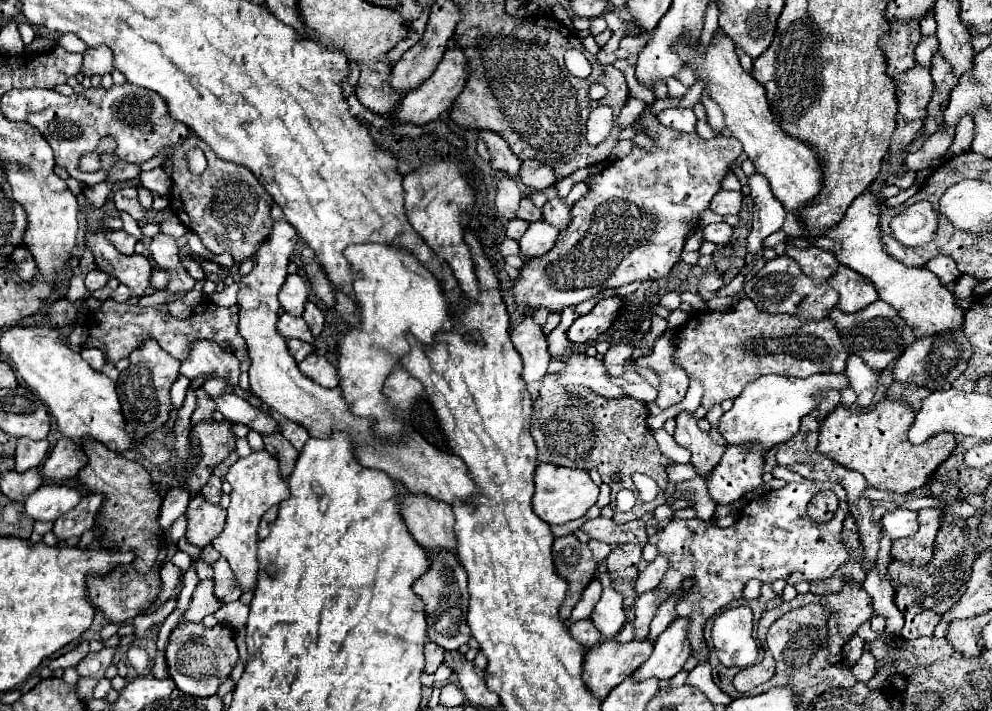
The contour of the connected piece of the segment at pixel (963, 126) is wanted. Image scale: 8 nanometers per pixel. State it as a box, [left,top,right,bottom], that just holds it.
[950,118,974,154]

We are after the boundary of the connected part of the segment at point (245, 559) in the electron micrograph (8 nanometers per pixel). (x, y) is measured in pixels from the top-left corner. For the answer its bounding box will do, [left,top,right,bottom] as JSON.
[212,450,290,590]

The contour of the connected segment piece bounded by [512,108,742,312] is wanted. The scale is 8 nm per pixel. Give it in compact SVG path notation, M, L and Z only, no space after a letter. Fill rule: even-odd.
M648 108L642 112L642 118L656 142L656 150L646 152L634 148L626 158L612 162L600 174L586 178L590 190L572 206L570 224L558 234L554 248L544 256L526 258L514 280L512 296L518 304L526 304L534 310L544 308L546 312L562 312L566 306L576 306L606 288L618 288L634 280L658 280L680 260L686 238L698 228L700 212L710 206L712 196L720 188L720 180L726 176L726 168L742 154L742 144L734 136L702 140L696 132L684 134L666 128Z

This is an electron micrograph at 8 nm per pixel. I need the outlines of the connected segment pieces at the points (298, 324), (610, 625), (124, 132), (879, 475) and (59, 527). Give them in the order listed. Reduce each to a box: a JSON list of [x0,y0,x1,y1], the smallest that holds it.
[[278,314,314,342],[592,574,626,638],[2,84,188,186],[818,396,956,494],[52,494,102,542]]

